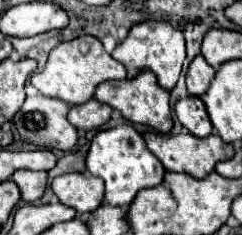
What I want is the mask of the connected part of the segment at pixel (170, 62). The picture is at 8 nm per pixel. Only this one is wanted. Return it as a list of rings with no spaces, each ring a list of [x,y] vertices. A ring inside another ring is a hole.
[[[141,22],[129,30],[129,36],[113,50],[111,54],[117,62],[127,68],[127,78],[135,78],[143,70],[157,74],[159,84],[165,90],[171,90],[177,84],[177,78],[185,60],[185,38],[183,34],[165,22]]]

